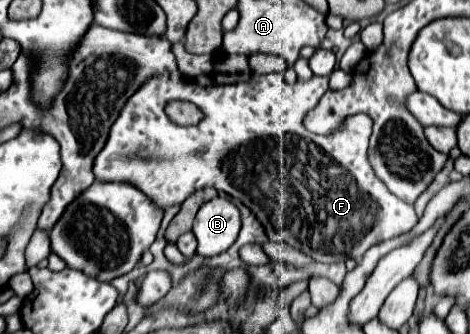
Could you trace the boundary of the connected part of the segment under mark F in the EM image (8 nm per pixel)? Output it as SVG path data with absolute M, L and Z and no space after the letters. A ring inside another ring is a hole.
M179 71L171 73L171 75L153 75L149 77L125 103L125 107L121 109L117 121L113 123L111 127L111 133L109 133L109 139L103 147L103 151L97 155L95 159L95 165L93 165L93 173L97 177L97 181L117 181L117 183L131 183L133 187L137 187L139 191L143 191L153 203L157 203L157 207L161 207L163 211L167 211L169 207L173 205L181 205L191 193L195 193L197 189L203 189L203 187L215 187L217 191L225 191L227 195L239 199L243 205L247 205L255 217L261 221L261 225L265 227L267 235L271 241L285 241L289 243L291 247L297 247L299 251L311 255L315 261L319 263L335 263L335 261L345 261L345 259L361 259L363 253L375 245L375 243L381 243L385 239L391 239L395 235L401 235L409 229L415 227L417 223L417 215L415 215L415 209L411 205L407 205L405 201L401 201L399 197L395 197L373 173L373 169L369 167L369 161L367 161L367 143L369 143L369 135L371 135L371 117L359 113L359 115L353 115L353 117L347 117L331 135L317 135L317 133L311 133L305 129L303 125L303 119L307 117L307 113L311 109L315 109L315 105L319 103L319 99L323 97L323 93L329 90L329 76L313 76L309 81L303 81L303 83L295 83L295 85L287 85L285 79L279 75L279 73L269 73L269 75L257 75L257 73L239 73L239 75L225 75L225 73L209 73L209 75L199 75L197 79L187 79L183 75L179 75ZM169 97L173 99L181 99L181 101L191 101L195 103L201 111L205 111L205 119L197 125L191 125L191 127L179 127L175 125L163 111L165 103L169 101Z

